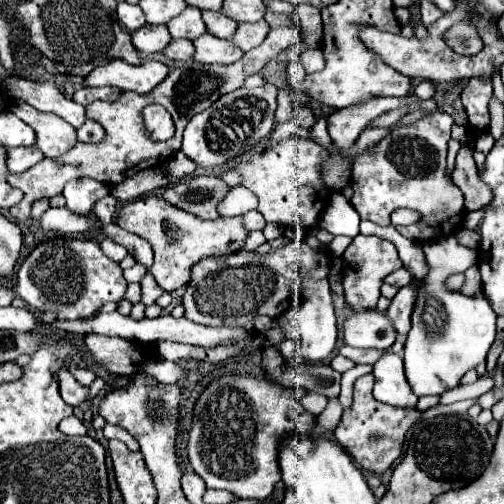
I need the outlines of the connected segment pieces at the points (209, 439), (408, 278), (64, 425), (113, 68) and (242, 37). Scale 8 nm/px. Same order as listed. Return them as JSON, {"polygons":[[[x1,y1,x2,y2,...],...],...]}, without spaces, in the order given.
{"polygons":[[[225,375,215,379,197,399,193,427,189,435,189,461,191,467,209,489,225,489,239,499,269,499,275,483,281,481,281,471,277,463,279,441,285,433,309,433,313,427,313,415,301,405,301,389,285,389,271,379,257,379,247,375]],[[397,269,395,273,391,273,391,275,387,275,387,279,385,279,385,283,389,283,389,285,395,285,395,287,405,287,405,285,409,285,413,281,413,275,407,271,407,269]],[[71,415,71,417,63,419,63,421,59,423,59,431,61,431,61,433,65,433,65,435,85,435,85,433,87,433,87,429,85,429,83,421,81,421,81,419,77,419,75,415]],[[121,59,109,61,101,67,95,67,85,79,83,87,117,87,121,91,137,91,149,93,157,83,165,79,169,73,167,65,159,61,147,61,141,65,129,65]],[[265,19,257,23,241,23,233,35,233,43,243,51,251,51,267,37,267,33,269,33,269,25]]]}

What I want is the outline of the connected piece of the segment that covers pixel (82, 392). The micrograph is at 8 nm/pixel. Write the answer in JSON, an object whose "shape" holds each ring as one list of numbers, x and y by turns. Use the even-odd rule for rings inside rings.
{"shape":[[61,369,59,371,59,393,63,395,63,401,71,407,77,407,81,403,85,403,85,397,87,397,87,387,79,385,75,381,75,377,67,371,67,369]]}

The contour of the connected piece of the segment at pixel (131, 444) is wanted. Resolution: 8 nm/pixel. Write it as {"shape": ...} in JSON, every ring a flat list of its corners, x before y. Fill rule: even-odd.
{"shape":[[105,425,103,427,103,435,105,435,105,439,119,439,119,441,123,441,131,451,137,451,139,449,139,443,135,441,135,437,133,435,129,435,129,431,125,431,123,427,119,427,119,425]]}

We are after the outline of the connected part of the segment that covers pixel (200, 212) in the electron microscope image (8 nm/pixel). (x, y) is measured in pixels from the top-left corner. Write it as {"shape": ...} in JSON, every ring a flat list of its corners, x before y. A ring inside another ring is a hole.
{"shape":[[195,175,169,185,163,199,201,219,217,219,217,205,225,199,229,189,231,187,221,177]]}

